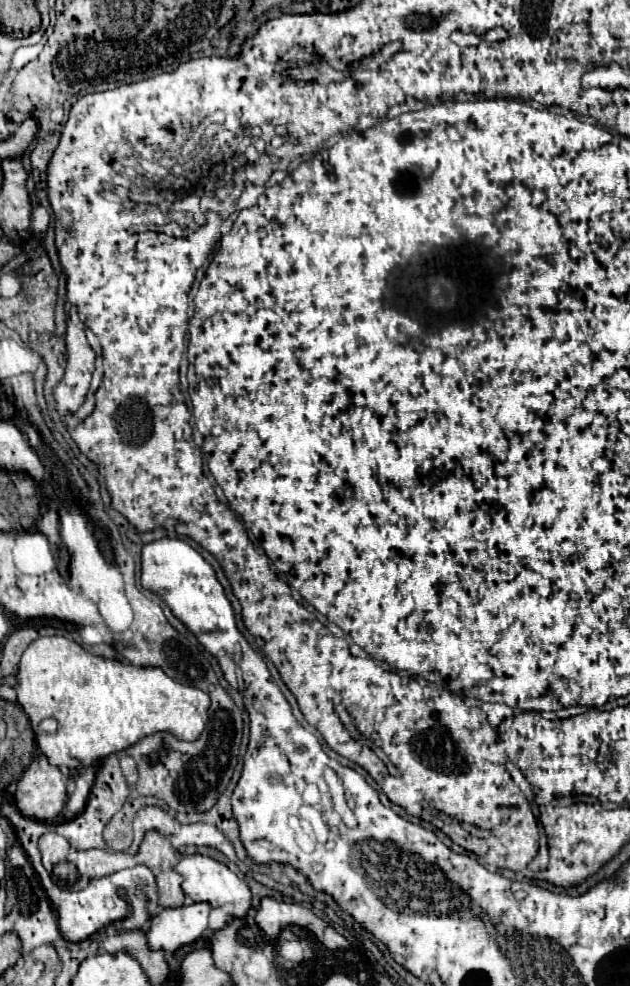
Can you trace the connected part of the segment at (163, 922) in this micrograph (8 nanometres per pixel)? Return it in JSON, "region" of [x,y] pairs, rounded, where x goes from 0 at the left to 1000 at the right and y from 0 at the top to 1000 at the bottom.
{"region":[[[297,916],[281,922],[259,922],[243,930],[233,944],[237,960],[278,965],[290,958],[313,954],[329,942],[332,924],[332,916]]]}

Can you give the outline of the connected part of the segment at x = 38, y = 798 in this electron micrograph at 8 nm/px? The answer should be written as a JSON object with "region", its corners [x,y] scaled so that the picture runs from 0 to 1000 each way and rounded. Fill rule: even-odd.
{"region":[[[59,766],[27,794],[27,820],[59,833],[87,835],[106,812],[100,784],[78,776],[71,766]]]}

